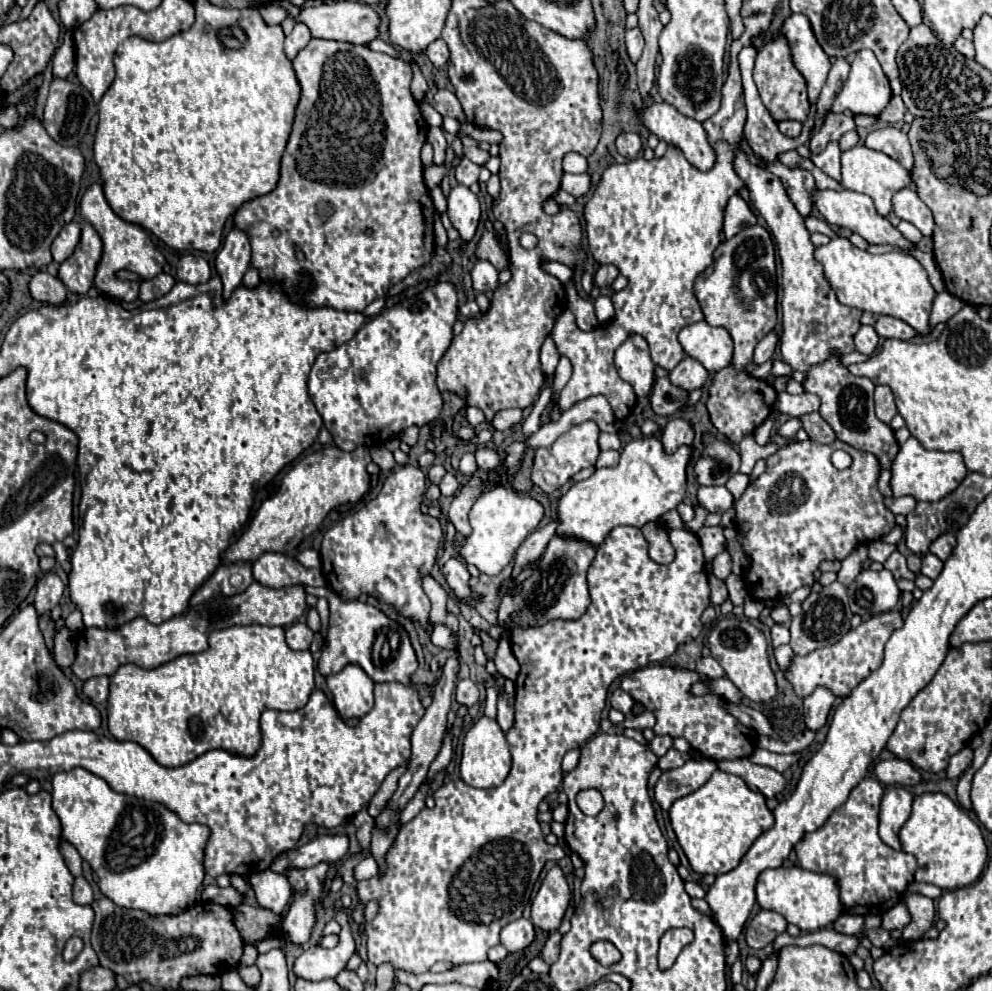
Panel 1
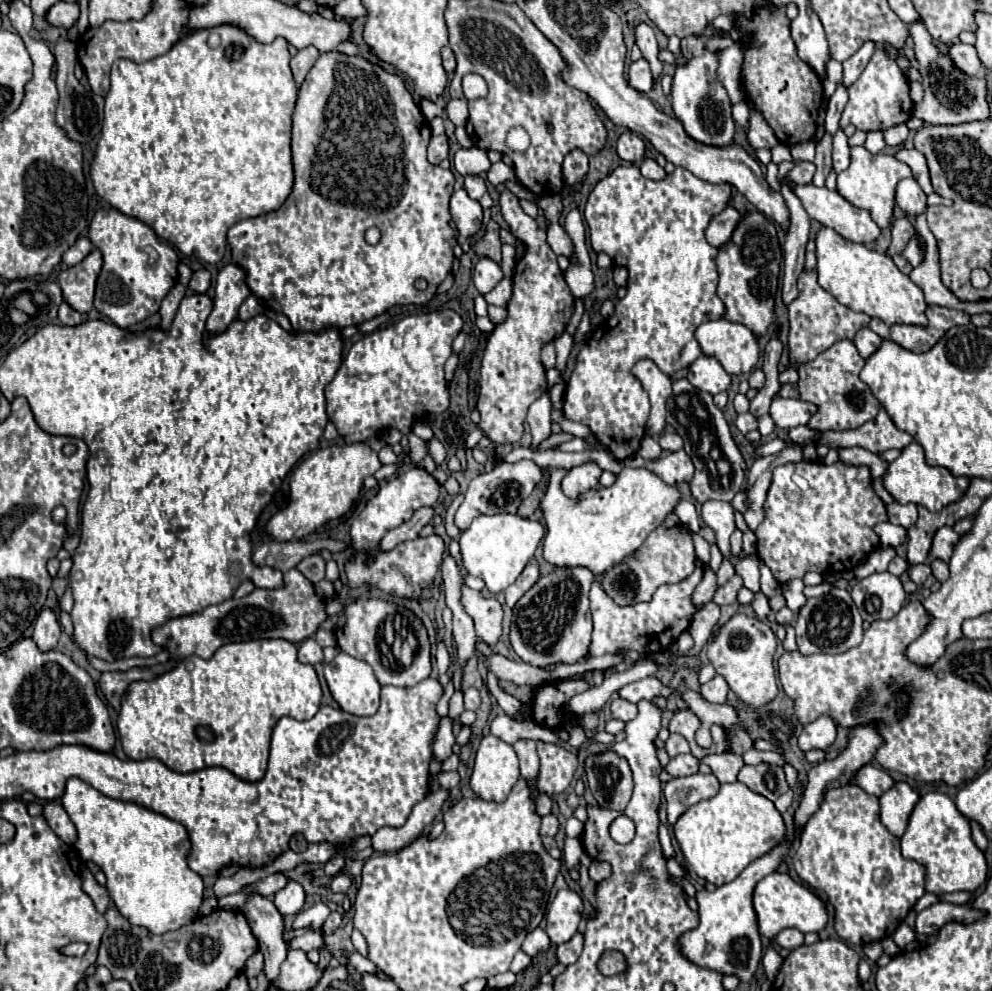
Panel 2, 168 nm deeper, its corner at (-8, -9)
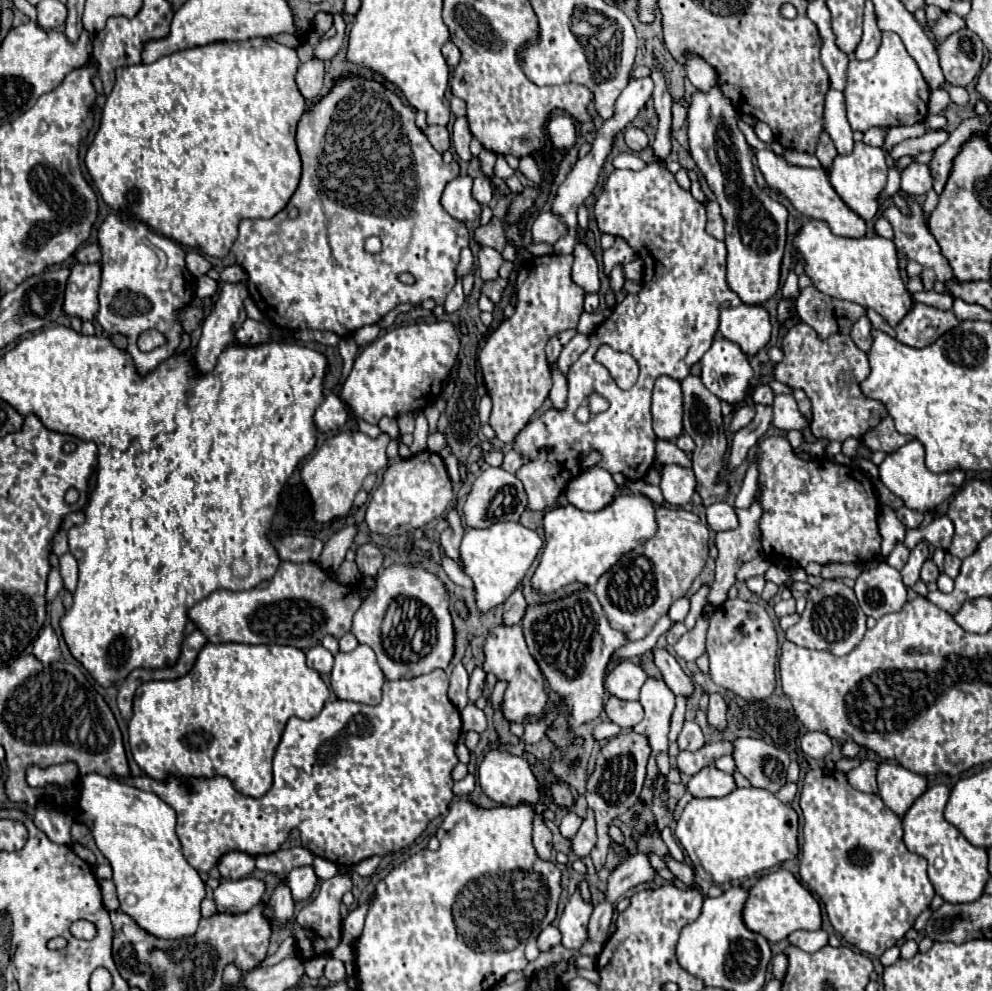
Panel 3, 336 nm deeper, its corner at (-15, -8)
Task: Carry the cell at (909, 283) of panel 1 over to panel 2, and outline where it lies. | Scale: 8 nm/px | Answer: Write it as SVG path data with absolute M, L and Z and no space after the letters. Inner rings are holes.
M821 228L815 242L819 284L827 292L831 292L841 304L845 304L853 312L863 312L871 318L881 318L889 326L927 326L927 302L923 298L921 288L907 274L903 274L889 256L877 250L869 250L863 244L849 242L831 228Z

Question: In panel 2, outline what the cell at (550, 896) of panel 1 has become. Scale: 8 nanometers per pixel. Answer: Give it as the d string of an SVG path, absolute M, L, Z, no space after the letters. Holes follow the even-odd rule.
M559 890L547 912L545 932L553 944L563 944L571 940L581 922L583 902L573 890Z

